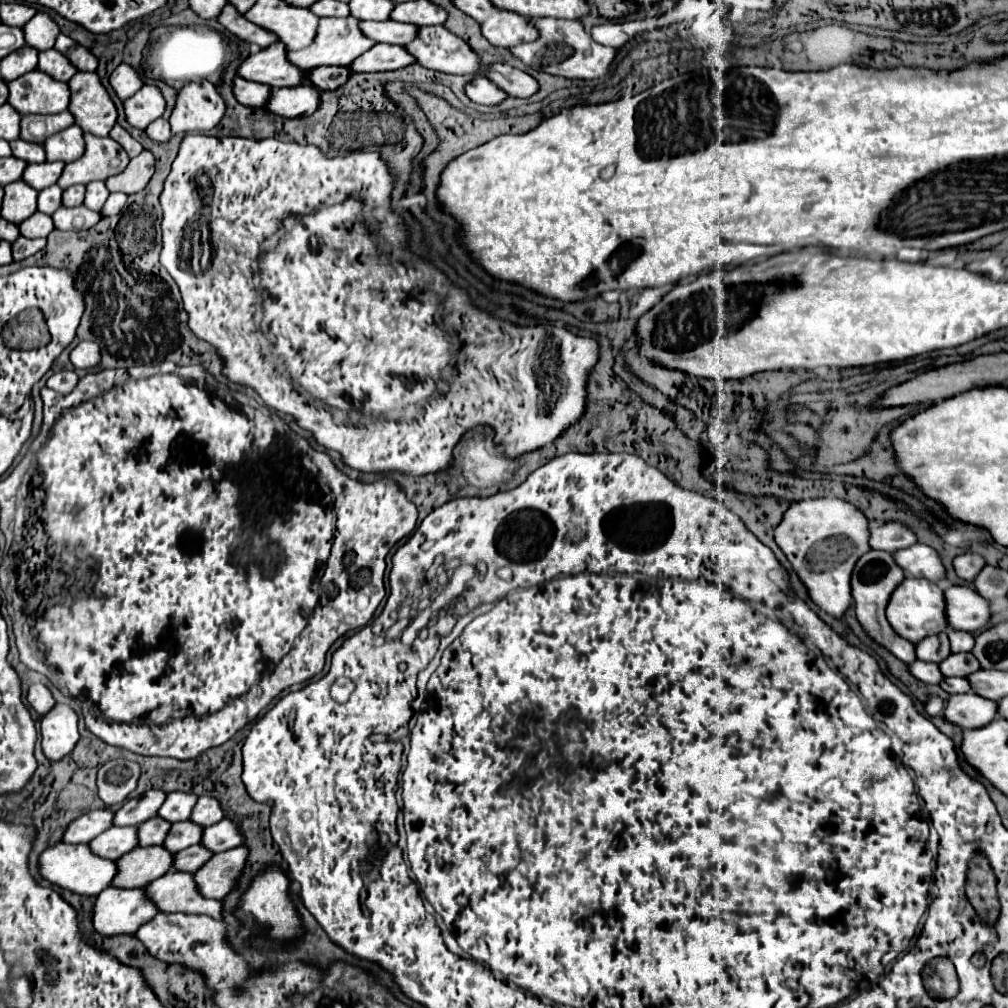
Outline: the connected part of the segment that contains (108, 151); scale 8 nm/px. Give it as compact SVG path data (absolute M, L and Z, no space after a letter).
M84 133L84 141L86 141L84 155L68 163L58 179L58 185L62 189L68 189L70 185L76 185L76 183L86 185L96 179L106 181L108 177L122 173L130 161L122 145L118 145L110 137L96 137L96 135Z

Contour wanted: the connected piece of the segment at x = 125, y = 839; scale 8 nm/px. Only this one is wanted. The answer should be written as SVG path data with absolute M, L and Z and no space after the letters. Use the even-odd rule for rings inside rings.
M110 827L88 845L100 857L116 861L138 847L138 827Z

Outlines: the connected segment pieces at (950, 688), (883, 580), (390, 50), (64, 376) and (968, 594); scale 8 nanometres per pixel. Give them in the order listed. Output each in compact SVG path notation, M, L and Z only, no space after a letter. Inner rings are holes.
M944 677L940 681L940 687L950 695L952 693L968 693L970 691L970 683L966 679L962 679L962 677ZM958 689L962 689L962 691L958 691Z
M868 551L860 557L858 565L854 567L852 573L852 597L854 597L854 607L856 607L856 617L862 623L862 627L866 629L866 633L878 641L880 645L884 645L888 651L892 651L900 661L904 663L912 663L916 661L916 647L914 643L906 641L904 637L898 637L898 633L894 633L894 629L890 627L888 619L886 619L886 605L890 595L894 593L894 589L904 581L904 571L898 567L898 563L894 561L892 553L888 551Z
M378 43L374 45L374 49L358 57L358 61L350 65L350 69L352 71L396 71L412 63L416 63L414 55L410 55L402 45Z
M74 371L54 373L54 375L48 379L48 383L46 383L46 387L54 389L54 391L58 391L58 393L62 393L62 395L68 395L76 385L78 385L78 375L76 375Z
M952 585L946 589L946 613L952 629L978 631L992 617L988 601L968 585Z

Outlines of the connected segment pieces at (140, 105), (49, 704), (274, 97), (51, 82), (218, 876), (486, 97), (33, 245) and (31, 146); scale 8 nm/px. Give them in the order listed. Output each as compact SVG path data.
M144 85L136 95L124 101L126 119L136 129L146 129L148 123L162 117L166 101L156 85Z
M36 683L36 685L30 687L26 699L28 699L28 703L36 709L36 713L40 713L40 715L48 713L48 711L56 705L50 689L48 689L46 685L40 685L40 683Z
M312 83L298 85L294 89L272 89L266 109L278 113L282 117L300 117L312 115L320 107L322 91Z
M34 69L8 83L8 103L22 115L26 113L60 113L70 105L68 83L52 79L48 73Z
M246 845L234 847L224 853L216 853L206 865L202 865L196 871L196 881L202 893L210 899L224 899L232 893L238 887L248 853Z
M474 77L466 85L466 95L480 105L498 105L508 97L508 93L504 93L490 79L484 79L484 77Z
M18 237L12 243L12 257L14 257L14 261L22 261L22 259L38 253L44 245L46 245L46 239L26 239L26 237Z
M16 139L10 143L12 147L12 155L18 159L24 159L28 163L44 163L46 161L46 153L42 145L36 145L32 141L24 141L24 139Z

